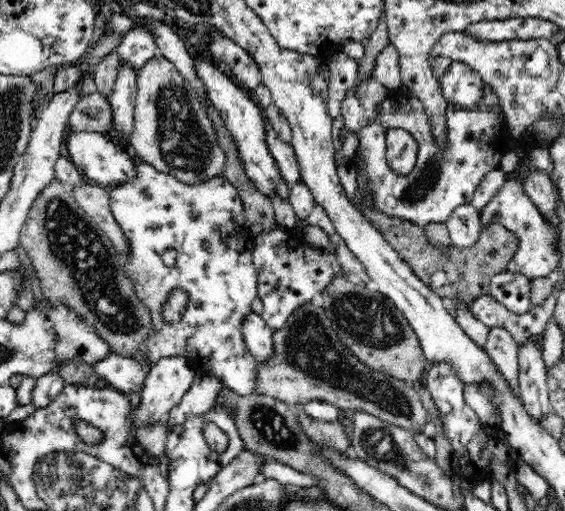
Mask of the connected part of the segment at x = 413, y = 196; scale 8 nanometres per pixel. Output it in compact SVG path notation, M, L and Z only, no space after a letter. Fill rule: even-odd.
M491 85L484 86L479 108L475 110L463 110L449 103L445 120L448 139L444 151L441 151L431 133L431 119L417 97L408 95L405 91L392 91L387 100L381 102L377 108L377 118L358 133L357 154L361 155L365 165L363 169L370 182L370 201L373 208L422 228L431 222L446 223L457 206L471 203L481 178L487 172L500 168L502 155L512 150L516 152L521 144L527 142L538 146L527 130L519 140L513 140L511 127ZM386 128L406 130L417 141L416 167L409 174L397 174L389 166L386 158Z

